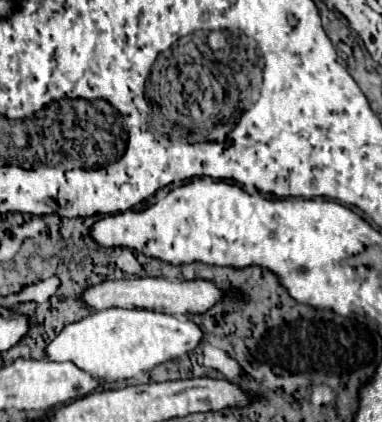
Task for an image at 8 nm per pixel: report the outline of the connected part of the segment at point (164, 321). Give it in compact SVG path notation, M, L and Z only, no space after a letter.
M109 308L89 314L87 318L67 324L45 348L45 358L51 362L73 362L83 372L101 382L129 380L141 372L175 360L197 348L203 332L187 318L175 318L153 310Z

